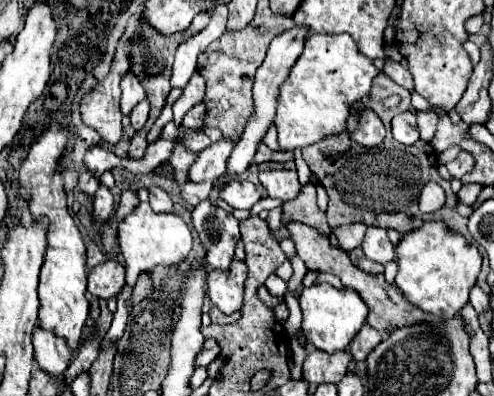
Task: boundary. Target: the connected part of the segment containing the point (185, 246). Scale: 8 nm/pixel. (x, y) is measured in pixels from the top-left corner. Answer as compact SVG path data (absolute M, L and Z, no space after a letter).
M140 202L118 226L118 240L120 240L120 252L126 260L126 283L122 289L122 292L118 294L118 310L114 314L114 322L106 334L106 338L102 340L108 342L108 340L114 340L116 336L122 336L124 332L124 326L126 326L126 320L128 320L128 310L124 308L126 306L126 298L130 296L130 290L134 287L134 282L138 279L140 272L146 272L146 270L152 270L156 266L178 266L180 260L186 258L186 254L190 252L192 248L192 234L190 234L190 228L184 224L184 220L176 214L158 214L150 208L148 202Z

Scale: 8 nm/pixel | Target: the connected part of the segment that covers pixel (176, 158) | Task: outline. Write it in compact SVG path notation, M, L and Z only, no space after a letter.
M174 142L174 150L172 150L170 158L164 162L164 166L172 168L172 176L174 176L176 184L182 186L188 182L188 170L194 160L196 160L196 154L192 154L192 150L184 148L180 142Z

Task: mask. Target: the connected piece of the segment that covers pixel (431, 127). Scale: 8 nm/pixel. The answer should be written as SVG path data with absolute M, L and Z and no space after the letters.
M418 110L418 130L420 130L420 140L430 142L434 132L436 132L436 122L438 114L434 110Z

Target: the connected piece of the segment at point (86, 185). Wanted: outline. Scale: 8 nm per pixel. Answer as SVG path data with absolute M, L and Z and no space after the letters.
M82 170L82 172L80 172L80 178L78 178L78 186L80 186L86 194L94 194L94 192L98 190L100 182L98 182L98 178L94 178L92 172Z

